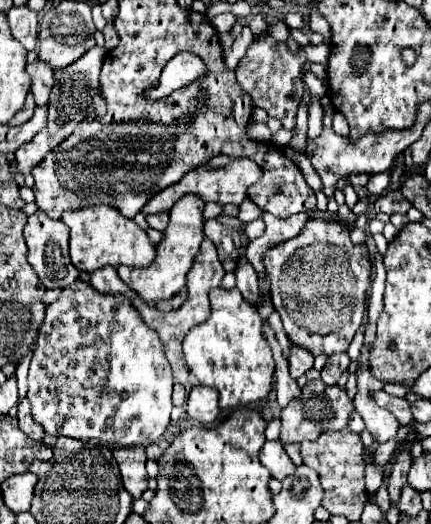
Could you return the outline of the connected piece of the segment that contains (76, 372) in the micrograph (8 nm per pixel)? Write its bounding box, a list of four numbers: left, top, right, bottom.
[28,281,172,447]

